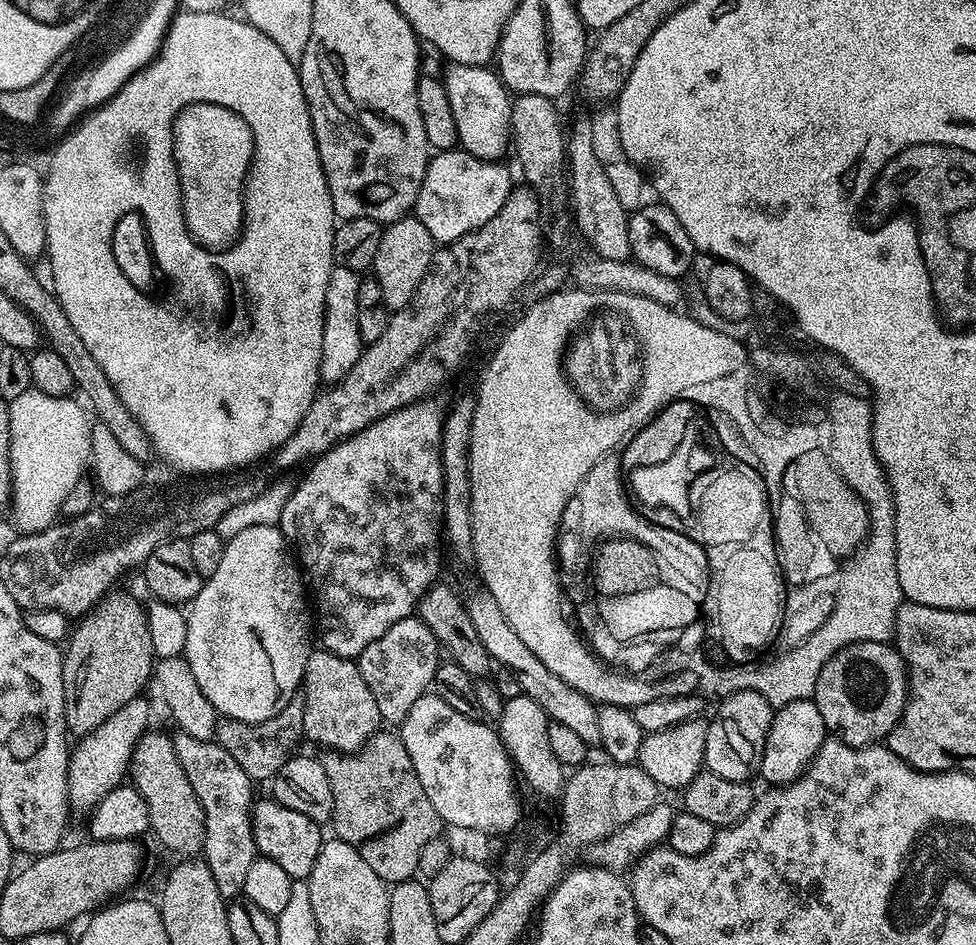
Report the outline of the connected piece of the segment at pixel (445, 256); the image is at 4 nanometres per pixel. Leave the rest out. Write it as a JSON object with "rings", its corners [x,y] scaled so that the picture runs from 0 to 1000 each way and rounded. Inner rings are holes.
{"rings":[[[526,198],[518,210],[514,222],[502,231],[493,241],[478,246],[473,252],[461,258],[448,261],[443,269],[443,280],[439,284],[436,294],[428,303],[422,321],[417,326],[405,327],[399,333],[398,344],[387,358],[387,362],[376,365],[373,374],[363,383],[363,392],[355,396],[355,400],[345,406],[333,410],[325,418],[324,423],[314,434],[309,447],[288,474],[281,479],[281,488],[287,495],[299,495],[302,491],[319,488],[325,483],[339,476],[340,471],[347,470],[355,461],[361,461],[372,453],[387,447],[395,438],[427,423],[438,423],[447,415],[463,396],[471,384],[480,377],[496,338],[503,330],[516,326],[529,313],[529,308],[550,291],[553,279],[553,220],[555,213],[544,198]]]}

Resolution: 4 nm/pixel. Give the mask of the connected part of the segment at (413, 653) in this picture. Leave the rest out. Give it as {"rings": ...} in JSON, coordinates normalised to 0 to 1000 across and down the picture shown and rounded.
{"rings":[[[423,650],[404,658],[387,679],[379,679],[375,688],[367,696],[371,719],[379,726],[379,734],[383,734],[383,743],[387,743],[387,756],[390,763],[398,768],[409,768],[414,765],[416,756],[420,756],[420,747],[428,743],[440,729],[447,715],[447,706],[452,703],[449,696],[451,683],[445,671]]]}

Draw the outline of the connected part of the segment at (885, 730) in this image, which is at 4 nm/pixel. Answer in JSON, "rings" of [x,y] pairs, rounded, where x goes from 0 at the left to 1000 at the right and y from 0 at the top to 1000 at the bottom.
{"rings":[[[879,679],[859,688],[842,705],[834,740],[845,771],[856,782],[887,792],[909,784],[924,760],[931,731],[930,704],[913,680]]]}

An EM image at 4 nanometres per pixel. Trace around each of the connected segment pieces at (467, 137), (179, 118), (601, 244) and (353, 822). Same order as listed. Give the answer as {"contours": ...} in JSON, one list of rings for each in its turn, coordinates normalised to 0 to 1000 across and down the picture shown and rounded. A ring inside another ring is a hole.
{"contours":[[[[465,67],[458,71],[459,77],[454,77],[453,84],[457,99],[461,99],[461,116],[465,116],[465,133],[469,133],[470,156],[491,169],[511,170],[512,164],[519,157],[522,160],[525,152],[526,103],[503,71]]],[[[196,109],[195,112],[191,112],[186,117],[180,122],[179,129],[176,131],[176,152],[180,157],[180,162],[182,165],[217,165],[217,182],[191,182],[193,186],[197,188],[209,188],[209,214],[213,214],[215,218],[211,218],[215,224],[213,224],[213,256],[215,258],[227,258],[232,256],[232,248],[236,248],[240,241],[242,241],[242,224],[246,220],[246,210],[244,210],[244,199],[246,199],[246,188],[248,188],[248,182],[252,178],[252,169],[255,169],[261,164],[261,152],[259,150],[259,140],[255,135],[255,131],[251,129],[244,120],[236,116],[234,113],[223,112],[222,109]]],[[[590,127],[580,140],[580,182],[584,187],[584,212],[590,226],[590,237],[600,253],[607,254],[608,268],[626,275],[647,272],[644,224],[633,214],[625,188],[621,188],[621,174],[611,162],[611,144],[602,127]]],[[[386,772],[366,796],[336,794],[331,799],[327,806],[334,815],[334,823],[338,823],[338,836],[342,836],[342,857],[338,869],[342,885],[358,892],[397,937],[423,930],[428,924],[428,907],[441,887],[452,884],[453,869],[436,836],[432,836],[424,806],[420,806],[420,798],[416,798],[416,789],[409,778],[402,772]]]]}

